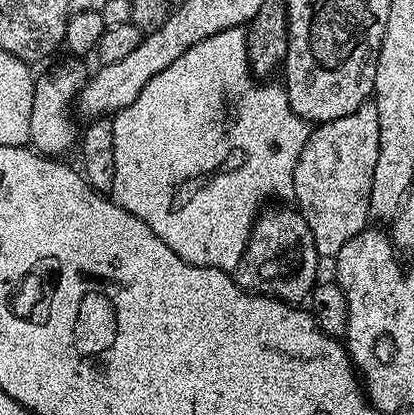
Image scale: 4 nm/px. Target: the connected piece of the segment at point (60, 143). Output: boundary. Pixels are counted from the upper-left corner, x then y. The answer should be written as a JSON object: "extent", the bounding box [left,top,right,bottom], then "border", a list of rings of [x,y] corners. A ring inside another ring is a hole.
{"extent":[30,57,88,157],"border":[[[65,57],[59,63],[51,62],[46,72],[41,76],[40,74],[34,80],[34,92],[32,93],[32,121],[30,122],[30,143],[33,150],[37,151],[39,155],[48,155],[51,157],[65,156],[65,151],[75,150],[76,140],[79,138],[79,128],[74,128],[74,123],[70,120],[70,111],[72,115],[72,108],[75,106],[78,98],[78,92],[81,91],[88,78],[88,70],[81,58]]]}

